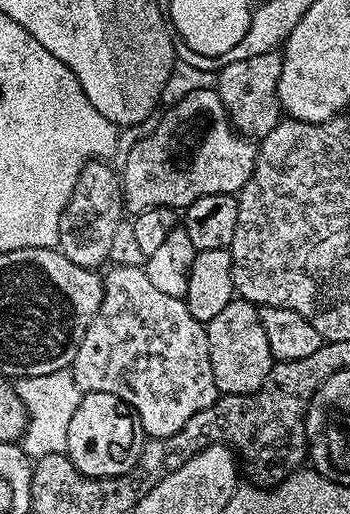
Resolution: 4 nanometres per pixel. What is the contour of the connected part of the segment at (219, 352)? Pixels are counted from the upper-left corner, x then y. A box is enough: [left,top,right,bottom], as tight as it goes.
[205,297,273,395]

